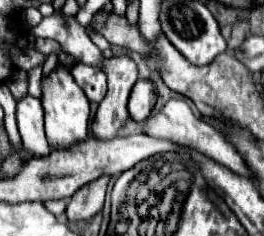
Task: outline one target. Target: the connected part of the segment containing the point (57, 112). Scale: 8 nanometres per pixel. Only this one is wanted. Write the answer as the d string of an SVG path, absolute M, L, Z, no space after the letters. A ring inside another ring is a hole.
M55 68L49 78L43 80L43 110L45 110L45 134L55 150L69 150L75 144L87 140L89 126L89 100L85 92L75 84L73 76L65 68Z

